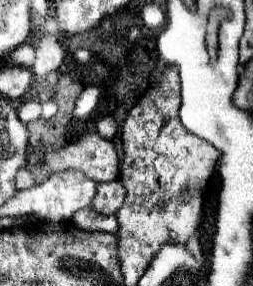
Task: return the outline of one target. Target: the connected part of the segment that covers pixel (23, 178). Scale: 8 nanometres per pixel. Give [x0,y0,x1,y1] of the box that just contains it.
[17,168,35,190]

